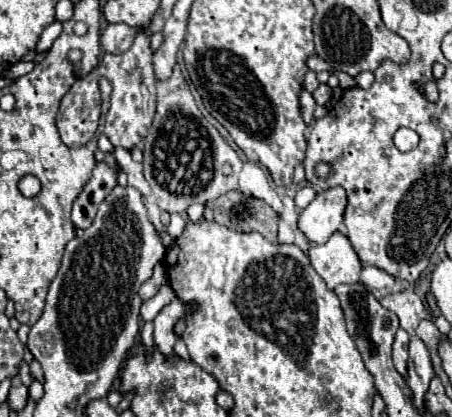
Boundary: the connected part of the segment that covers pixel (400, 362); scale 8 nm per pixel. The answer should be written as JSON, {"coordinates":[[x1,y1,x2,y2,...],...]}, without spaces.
{"coordinates":[[399,329,397,337,395,337,395,343,393,343,393,363,395,363,395,369,403,377,407,373,407,345,409,345,409,333]]}

